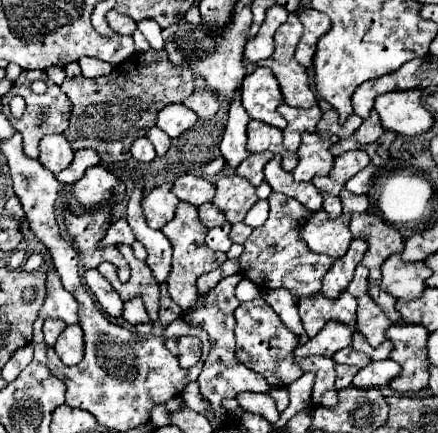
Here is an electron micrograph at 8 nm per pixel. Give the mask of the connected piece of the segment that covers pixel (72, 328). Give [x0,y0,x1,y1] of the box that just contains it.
[54,325,84,365]

